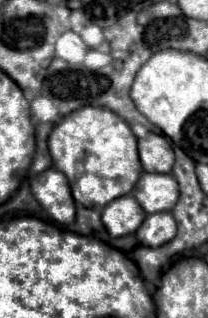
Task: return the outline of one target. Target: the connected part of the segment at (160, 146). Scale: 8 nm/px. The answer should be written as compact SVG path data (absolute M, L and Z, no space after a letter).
M149 132L147 138L139 140L139 158L147 172L171 172L175 154L165 136Z

